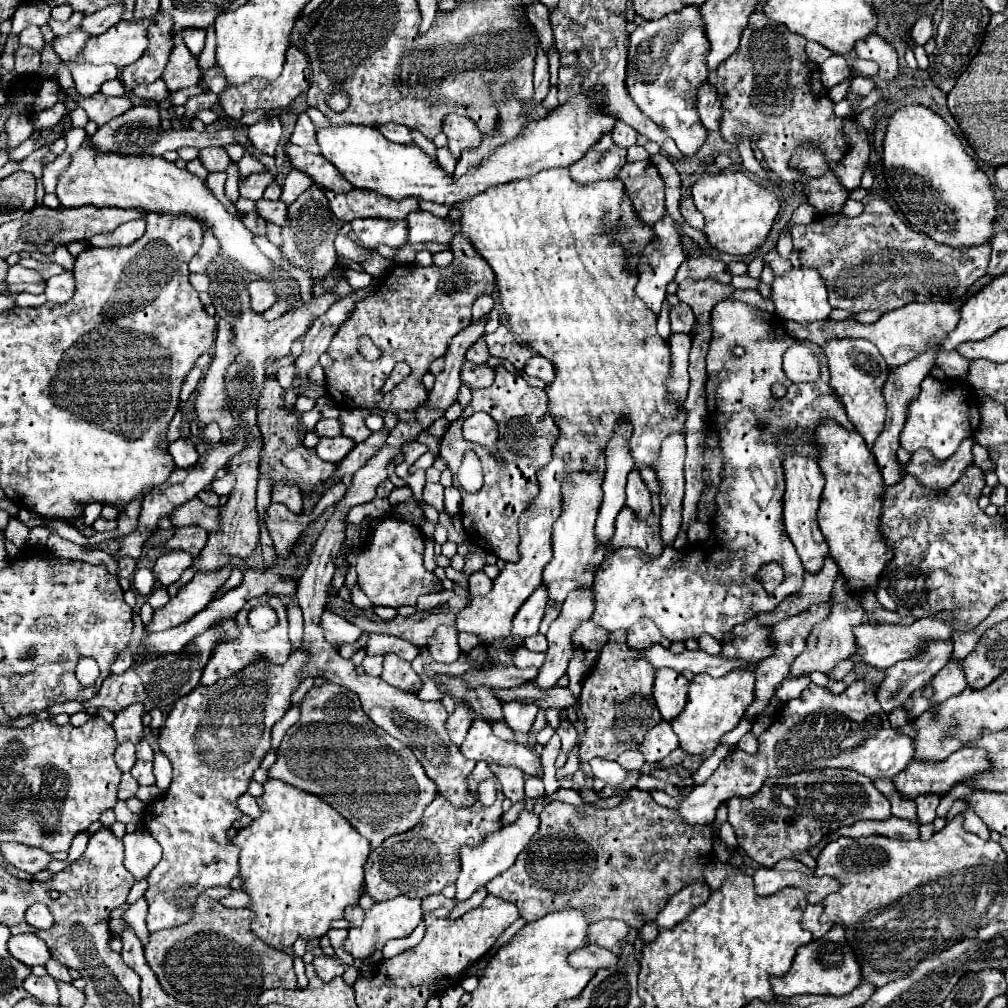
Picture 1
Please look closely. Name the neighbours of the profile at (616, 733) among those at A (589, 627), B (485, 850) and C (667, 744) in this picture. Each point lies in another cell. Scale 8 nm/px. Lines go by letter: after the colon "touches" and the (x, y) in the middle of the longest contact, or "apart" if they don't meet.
A: touches (607, 642)
B: apart
C: touches (647, 732)

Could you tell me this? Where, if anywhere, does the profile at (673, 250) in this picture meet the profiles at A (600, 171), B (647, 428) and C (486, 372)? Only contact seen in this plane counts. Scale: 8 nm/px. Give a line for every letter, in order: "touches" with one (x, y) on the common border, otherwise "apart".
A: apart
B: touches (638, 277)
C: apart

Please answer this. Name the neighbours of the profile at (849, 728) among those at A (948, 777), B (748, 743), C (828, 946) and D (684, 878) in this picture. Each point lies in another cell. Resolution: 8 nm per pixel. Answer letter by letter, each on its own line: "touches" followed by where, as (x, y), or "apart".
A: touches (902, 769)
B: touches (746, 751)
C: apart
D: touches (690, 824)

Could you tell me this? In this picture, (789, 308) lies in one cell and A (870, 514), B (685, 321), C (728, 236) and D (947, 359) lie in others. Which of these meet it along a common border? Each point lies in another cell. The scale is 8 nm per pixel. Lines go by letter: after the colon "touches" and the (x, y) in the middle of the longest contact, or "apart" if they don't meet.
A: apart
B: apart
C: apart
D: apart

